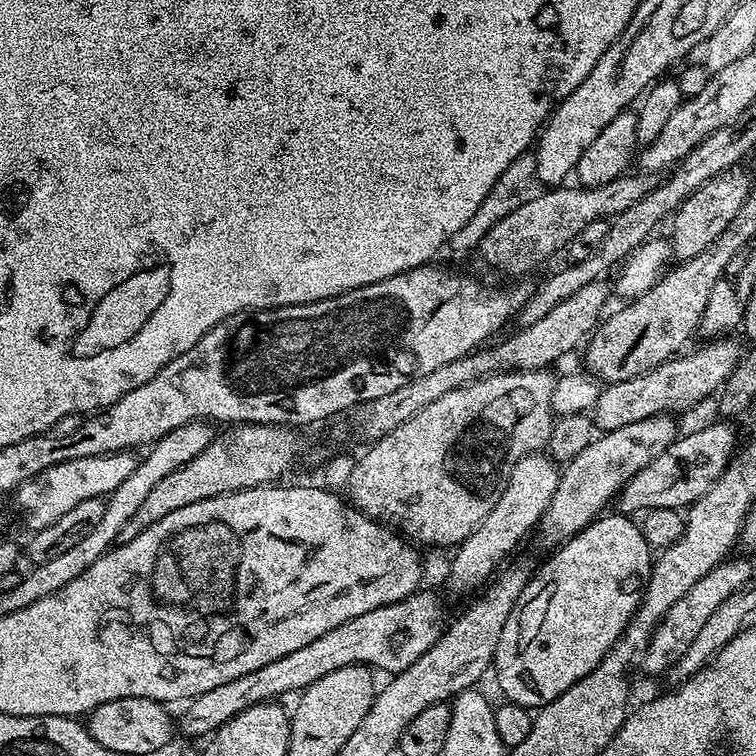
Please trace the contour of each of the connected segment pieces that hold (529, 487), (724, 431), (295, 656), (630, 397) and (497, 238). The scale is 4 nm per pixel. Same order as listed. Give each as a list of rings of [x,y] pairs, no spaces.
[[[548,454],[523,456],[512,467],[512,478],[494,510],[490,510],[478,530],[474,530],[474,534],[455,549],[456,557],[448,568],[448,588],[454,595],[464,596],[475,588],[483,589],[489,583],[493,573],[505,563],[503,560],[523,542],[524,535],[539,525],[559,488],[561,473],[556,461]]]
[[[715,422],[700,428],[697,433],[681,435],[650,466],[642,466],[638,474],[626,484],[618,497],[619,511],[624,514],[636,514],[639,508],[687,509],[695,504],[706,490],[722,473],[728,469],[728,461],[733,459],[737,451],[736,436],[724,422]]]
[[[417,590],[397,603],[387,604],[358,618],[344,622],[322,634],[299,650],[270,662],[260,670],[250,671],[233,682],[223,683],[207,691],[189,703],[184,718],[184,728],[190,734],[209,735],[221,725],[236,717],[252,705],[277,699],[278,694],[304,691],[314,682],[345,668],[346,665],[361,663],[375,669],[382,669],[393,676],[409,669],[426,650],[430,650],[442,633],[440,626],[440,604],[432,592]]]
[[[712,338],[704,342],[701,348],[687,352],[659,364],[644,376],[608,384],[601,391],[594,409],[595,427],[604,432],[613,432],[622,426],[630,426],[630,422],[642,422],[642,418],[665,415],[672,410],[668,408],[677,408],[681,414],[687,413],[700,400],[720,392],[742,356],[742,348],[740,350],[732,338]]]
[[[632,175],[619,176],[614,178],[614,182],[600,184],[597,188],[556,186],[544,190],[541,196],[533,195],[494,225],[482,238],[478,254],[502,275],[524,278],[527,272],[542,267],[555,252],[563,253],[575,236],[590,226],[590,222],[622,215],[654,187],[647,175]]]

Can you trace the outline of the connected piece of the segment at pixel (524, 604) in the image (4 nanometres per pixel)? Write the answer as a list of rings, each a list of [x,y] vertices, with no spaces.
[[[615,514],[616,516],[601,515],[584,527],[583,530],[576,533],[570,540],[564,541],[555,549],[556,552],[537,572],[529,579],[528,585],[524,588],[516,602],[516,608],[510,614],[510,618],[506,618],[506,630],[502,630],[502,638],[498,642],[498,650],[494,661],[494,673],[500,679],[500,688],[505,692],[507,699],[514,704],[520,704],[529,710],[539,710],[546,707],[550,702],[557,700],[562,694],[566,694],[566,690],[570,690],[570,686],[574,686],[582,678],[586,678],[586,674],[590,674],[590,670],[594,670],[598,666],[598,662],[602,662],[602,658],[609,650],[614,647],[617,640],[624,634],[624,627],[628,625],[632,615],[636,609],[640,607],[640,600],[644,596],[644,589],[648,587],[648,579],[652,573],[654,563],[654,552],[650,547],[648,540],[644,536],[643,527],[639,523],[636,524],[635,519],[629,518],[624,514]]]

